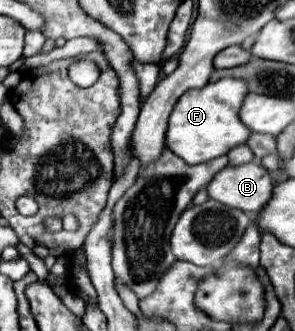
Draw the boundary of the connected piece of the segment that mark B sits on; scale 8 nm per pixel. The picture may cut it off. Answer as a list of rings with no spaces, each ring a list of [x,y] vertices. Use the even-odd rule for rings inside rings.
[[[257,162],[237,168],[225,166],[207,186],[209,198],[225,206],[239,208],[247,214],[259,214],[271,200],[273,176]]]

